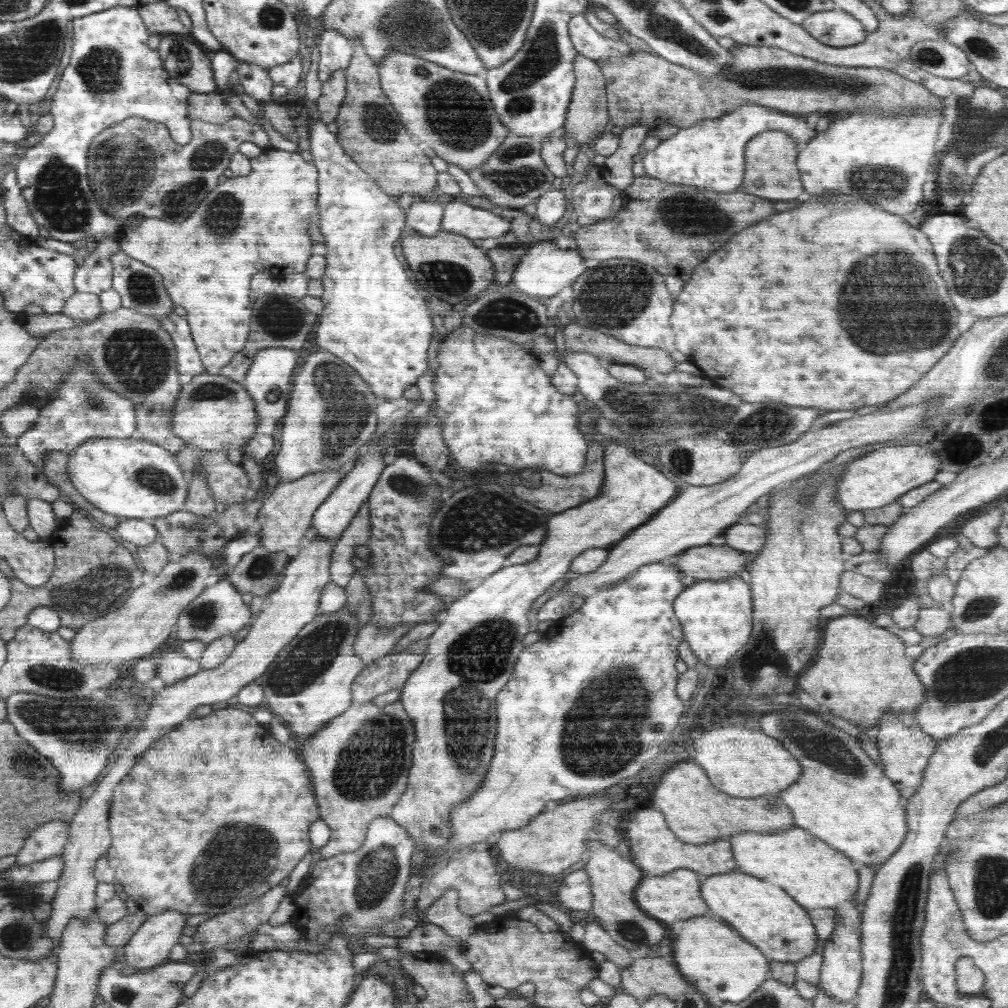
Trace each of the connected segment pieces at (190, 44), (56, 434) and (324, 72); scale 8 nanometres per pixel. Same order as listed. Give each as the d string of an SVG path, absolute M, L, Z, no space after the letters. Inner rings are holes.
M164 35L160 39L158 54L164 59L165 69L170 76L184 86L189 86L193 92L214 93L217 92L214 68L211 64L210 52L206 52L200 44L193 39L182 35Z
M78 365L69 375L62 390L40 408L40 418L33 428L15 438L16 446L38 467L52 452L74 452L90 440L132 438L137 430L137 411L129 398L98 382L88 365Z
M328 29L320 35L318 44L318 80L324 83L335 70L345 70L351 61L355 44L336 29Z

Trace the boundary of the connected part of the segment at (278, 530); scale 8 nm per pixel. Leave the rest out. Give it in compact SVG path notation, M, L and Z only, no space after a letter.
M350 465L345 469L310 473L297 481L280 482L270 497L259 507L261 542L268 553L296 549L301 538L312 526L314 511L331 495L340 482L345 480Z

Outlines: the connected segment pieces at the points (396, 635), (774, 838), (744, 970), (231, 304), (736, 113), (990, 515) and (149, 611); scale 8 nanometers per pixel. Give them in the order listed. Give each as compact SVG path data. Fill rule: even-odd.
M364 625L357 634L353 647L367 668L378 658L390 653L408 631L406 627L384 630L374 625Z
M794 825L781 833L745 832L728 838L734 863L746 875L765 879L770 874L788 874L794 900L806 909L835 908L856 894L859 887L860 866L845 854L827 845L807 830Z
M710 913L687 918L671 934L675 947L674 964L689 984L707 996L718 996L725 1003L738 1004L749 997L766 979L770 978L769 958L753 944L750 944L740 933L728 924L712 918Z
M269 148L268 150L264 149L263 153L259 154L256 158L251 158L250 166L250 174L230 177L225 182L222 182L220 186L217 186L184 222L171 223L166 219L159 219L158 217L144 217L139 226L126 229L122 227L117 235L121 252L129 255L130 258L145 263L147 266L153 267L162 276L165 286L169 290L170 297L173 299L173 304L183 314L184 318L188 320L193 340L197 345L197 350L201 354L204 372L208 374L219 374L222 367L226 366L236 353L243 350L244 345L247 343L246 338L250 334L250 312L252 312L252 302L248 298L248 292L250 292L250 280L253 280L254 274L268 271L280 284L288 275L305 273L306 266L312 257L311 248L313 243L310 242L311 236L307 229L310 228L309 224L311 223L312 213L317 212L318 194L320 193L320 172L317 170L315 163L302 159L298 153Z
M747 102L720 118L679 129L672 138L663 140L656 149L645 152L642 160L645 174L659 181L668 181L671 185L688 185L705 191L727 193L740 190L745 169L746 143L767 130L787 132L797 144L807 143L818 134L815 127L808 127L806 121L800 120L799 114Z
M996 506L988 512L974 516L970 522L964 524L962 536L966 536L974 545L991 549L998 542L998 525L1003 517L1002 506Z
M191 552L178 562L169 562L157 575L148 577L146 586L134 589L124 605L77 629L72 643L72 657L82 664L125 663L134 658L153 656L158 646L170 636L181 612L201 596L210 576L210 555Z

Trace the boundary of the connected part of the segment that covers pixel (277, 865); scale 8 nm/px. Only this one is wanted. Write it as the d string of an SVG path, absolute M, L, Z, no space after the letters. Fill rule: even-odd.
M229 706L218 709L207 716L198 717L196 720L188 719L173 728L164 737L154 742L146 750L129 773L114 789L112 812L109 815L109 829L113 835L113 844L109 852L104 855L110 863L110 867L116 871L115 884L120 884L126 892L127 898L134 900L139 910L146 914L156 915L168 910L180 910L182 914L211 914L216 916L244 906L249 901L256 901L263 894L278 886L288 874L294 870L294 866L306 856L306 852L312 848L308 838L308 828L312 822L318 820L318 806L312 792L312 782L306 772L306 766L302 766L302 760L292 752L293 744L278 742L272 737L267 726L257 723L252 714L242 709Z

